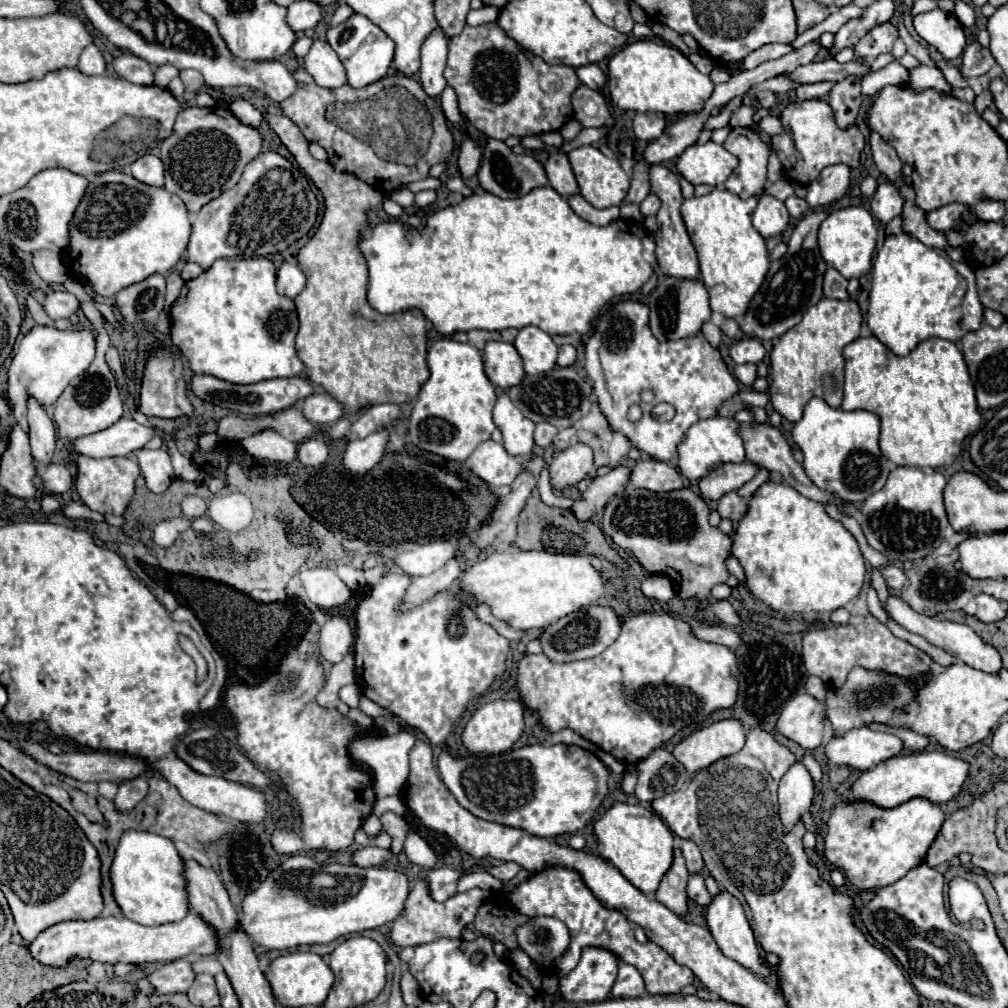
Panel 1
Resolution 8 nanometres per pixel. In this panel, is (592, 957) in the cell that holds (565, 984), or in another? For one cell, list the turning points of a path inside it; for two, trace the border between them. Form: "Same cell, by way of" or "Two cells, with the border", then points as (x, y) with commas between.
Same cell, by way of (578, 970)

